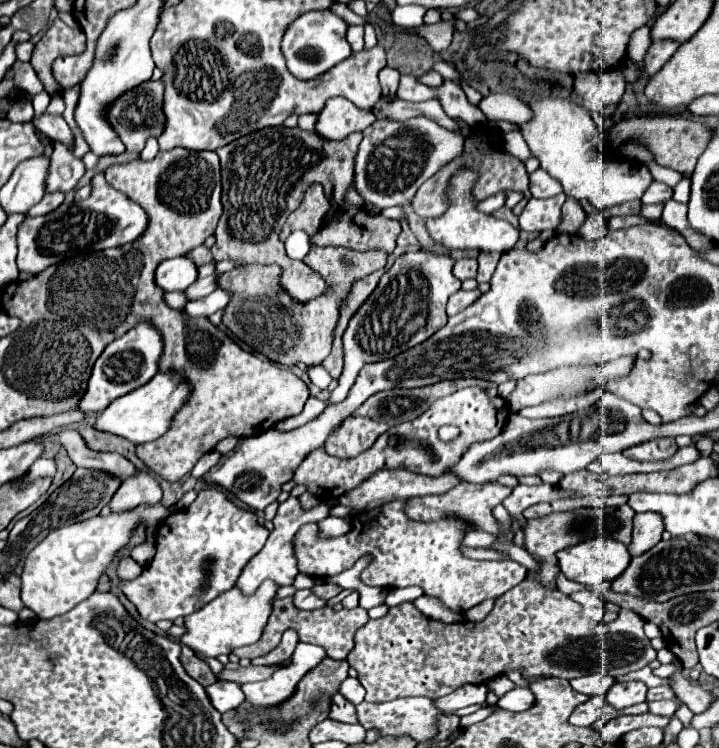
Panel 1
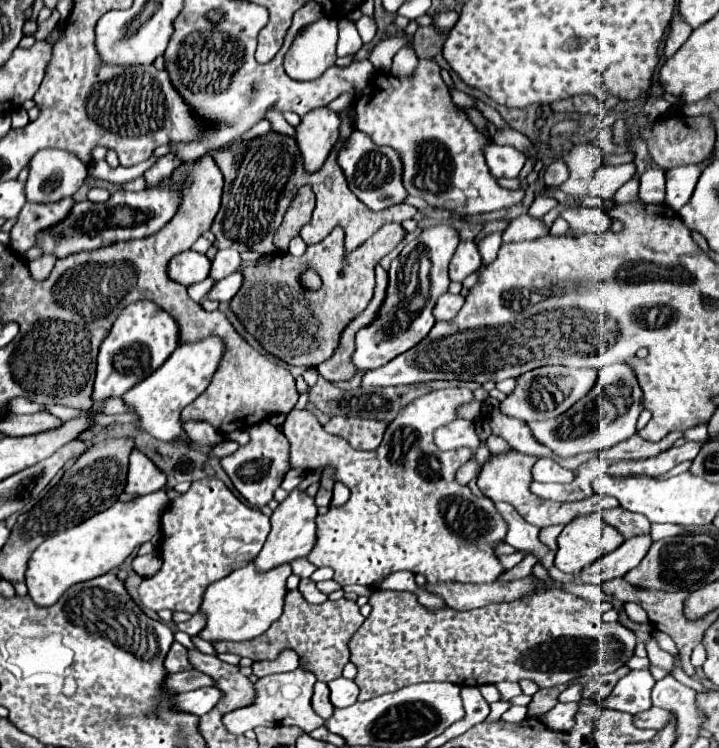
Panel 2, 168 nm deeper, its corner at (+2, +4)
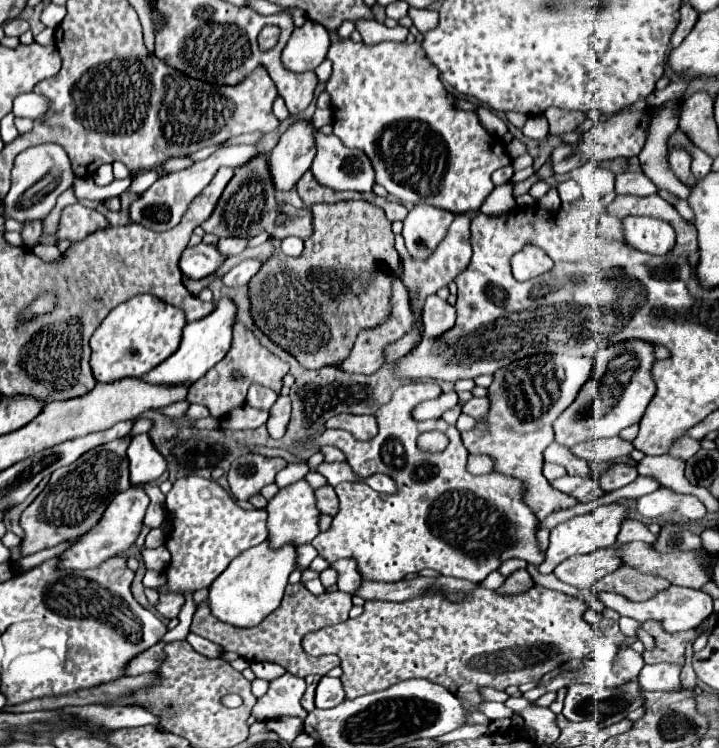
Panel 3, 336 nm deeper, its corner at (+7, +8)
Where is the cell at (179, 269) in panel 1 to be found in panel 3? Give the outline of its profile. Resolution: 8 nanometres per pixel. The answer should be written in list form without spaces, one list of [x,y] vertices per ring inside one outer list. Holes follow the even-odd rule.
[[[199,243],[195,247],[187,247],[179,259],[179,269],[183,275],[191,279],[203,279],[217,271],[217,267],[225,261],[223,255],[219,255],[215,245]]]

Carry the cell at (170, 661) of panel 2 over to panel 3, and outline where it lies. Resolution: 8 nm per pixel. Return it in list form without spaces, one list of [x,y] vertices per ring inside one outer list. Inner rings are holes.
[[[159,641],[157,645],[153,645],[149,651],[141,653],[139,657],[135,657],[127,669],[127,675],[139,675],[139,673],[151,673],[157,671],[161,667],[161,663],[165,661],[165,651],[163,651],[165,641]]]

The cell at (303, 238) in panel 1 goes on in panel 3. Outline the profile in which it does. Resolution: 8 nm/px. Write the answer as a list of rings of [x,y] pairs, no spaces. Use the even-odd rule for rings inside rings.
[[[285,237],[281,241],[281,251],[289,257],[299,257],[303,251],[303,241],[299,237]]]

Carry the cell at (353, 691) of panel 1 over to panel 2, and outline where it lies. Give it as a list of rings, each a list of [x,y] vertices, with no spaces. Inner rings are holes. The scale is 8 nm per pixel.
[[[338,677],[328,683],[330,687],[330,703],[334,707],[350,707],[356,703],[358,697],[358,685],[352,683],[352,679]]]

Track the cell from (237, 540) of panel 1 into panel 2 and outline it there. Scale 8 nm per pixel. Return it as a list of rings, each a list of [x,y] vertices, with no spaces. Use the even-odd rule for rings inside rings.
[[[220,479],[192,481],[190,489],[170,501],[162,515],[162,569],[142,581],[140,601],[152,609],[196,613],[208,585],[228,577],[238,567],[254,561],[268,537],[270,521],[258,509],[244,505]]]

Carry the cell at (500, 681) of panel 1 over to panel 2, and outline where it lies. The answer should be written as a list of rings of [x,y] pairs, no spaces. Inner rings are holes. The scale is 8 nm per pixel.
[[[503,681],[496,684],[496,687],[500,692],[502,701],[509,701],[510,699],[522,694],[521,687],[517,682]]]

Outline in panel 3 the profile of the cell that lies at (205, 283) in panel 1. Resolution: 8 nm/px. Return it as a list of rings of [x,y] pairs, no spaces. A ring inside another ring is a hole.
[[[231,237],[231,239],[219,239],[217,249],[221,251],[221,255],[231,257],[231,255],[239,255],[245,249],[245,245],[247,245],[247,239],[235,239],[235,237]]]

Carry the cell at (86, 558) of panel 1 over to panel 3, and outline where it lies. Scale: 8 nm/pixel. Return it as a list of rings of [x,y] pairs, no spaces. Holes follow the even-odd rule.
[[[127,489],[119,493],[109,507],[105,509],[103,517],[97,521],[95,527],[91,527],[85,535],[81,535],[69,549],[65,549],[61,555],[57,555],[57,569],[93,569],[99,567],[105,559],[111,559],[115,555],[121,555],[127,551],[139,537],[143,529],[143,517],[149,507],[149,497],[143,489]]]

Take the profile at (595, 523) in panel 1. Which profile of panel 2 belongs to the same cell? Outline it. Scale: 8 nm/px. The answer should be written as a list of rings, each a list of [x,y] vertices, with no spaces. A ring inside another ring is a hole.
[[[616,507],[616,509],[606,509],[606,511],[600,511],[602,513],[602,519],[616,527],[624,539],[632,539],[636,535],[650,535],[650,521],[644,517],[644,515],[638,515],[638,513],[630,513],[622,507]]]

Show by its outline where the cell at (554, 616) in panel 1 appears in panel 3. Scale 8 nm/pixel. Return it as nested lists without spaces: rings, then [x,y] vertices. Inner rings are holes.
[[[533,587],[521,595],[499,595],[497,591],[489,589],[475,589],[471,597],[463,603],[445,601],[437,593],[429,593],[419,599],[391,603],[391,601],[365,601],[365,611],[355,617],[347,619],[339,625],[323,627],[321,631],[309,633],[303,639],[303,649],[309,655],[323,655],[335,653],[341,659],[343,667],[343,687],[347,699],[355,699],[359,695],[375,693],[381,689],[391,687],[403,679],[423,677],[447,687],[453,695],[457,695],[465,709],[473,711],[469,723],[485,723],[489,719],[475,711],[477,705],[477,689],[489,685],[503,691],[507,685],[523,685],[531,681],[541,681],[545,673],[559,669],[569,659],[585,659],[591,649],[589,645],[603,637],[599,629],[589,625],[583,619],[587,611],[585,601],[565,595],[561,591],[553,591],[547,587]]]

